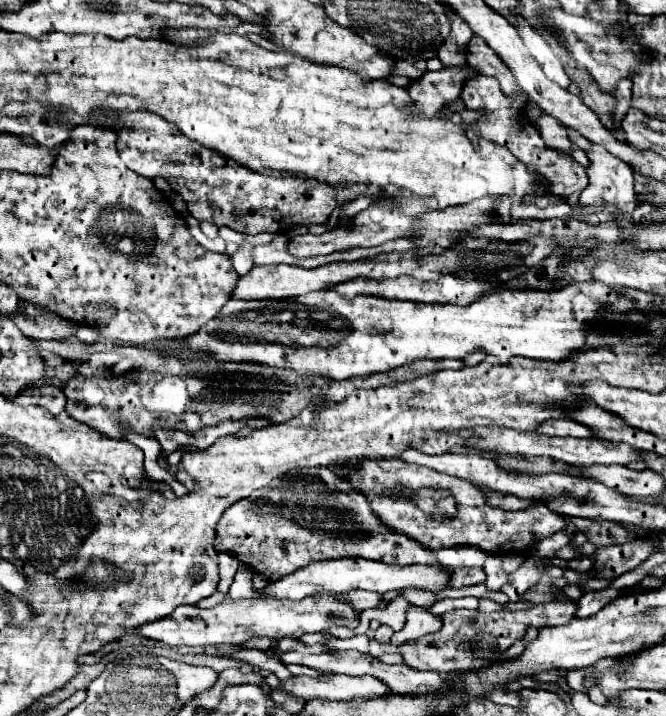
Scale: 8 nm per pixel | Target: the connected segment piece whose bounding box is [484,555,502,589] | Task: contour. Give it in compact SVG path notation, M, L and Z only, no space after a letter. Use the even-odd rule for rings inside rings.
M492 555L486 559L486 563L484 563L484 569L486 569L486 573L488 573L488 587L490 589L496 589L496 567L502 567L502 563L500 563L500 559L492 559Z

